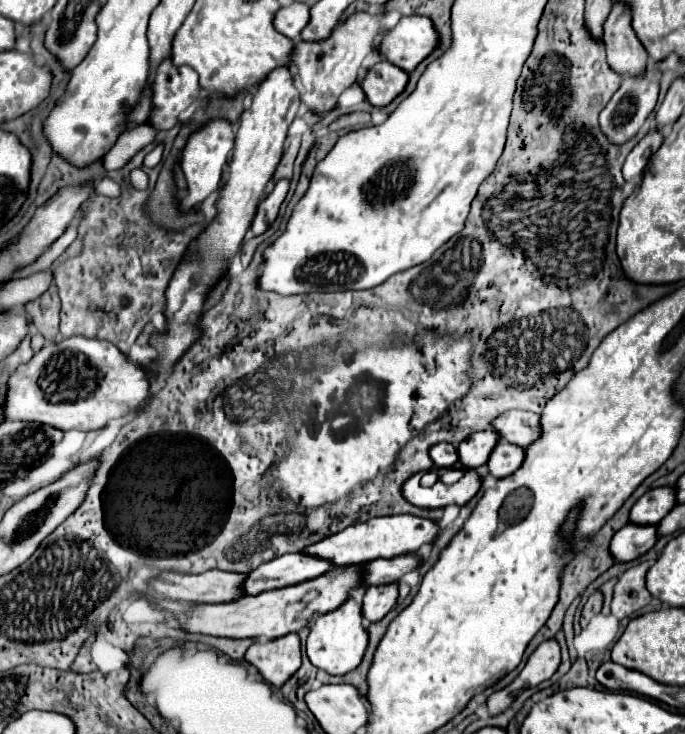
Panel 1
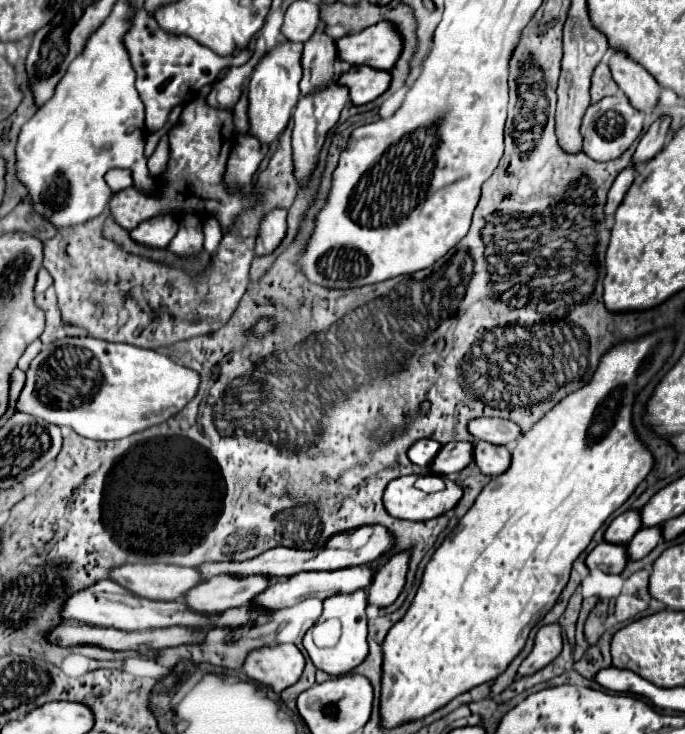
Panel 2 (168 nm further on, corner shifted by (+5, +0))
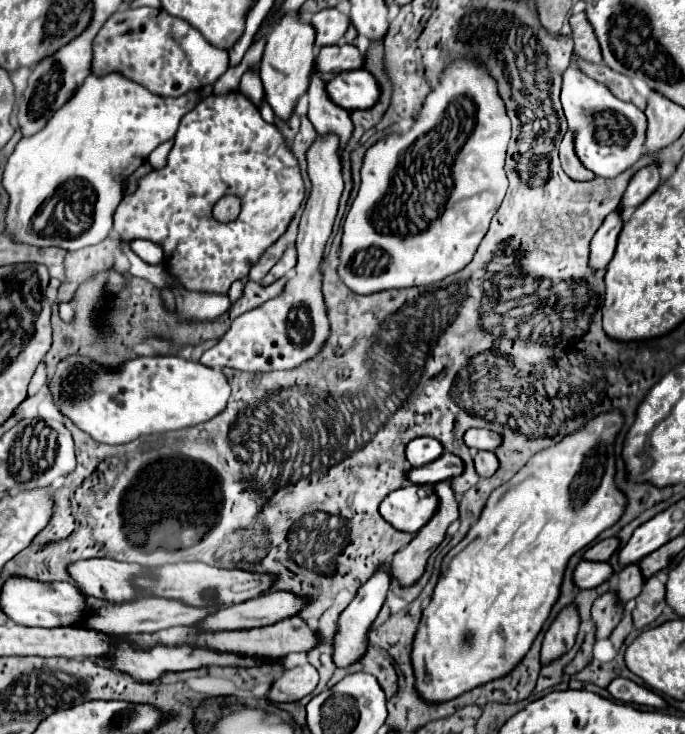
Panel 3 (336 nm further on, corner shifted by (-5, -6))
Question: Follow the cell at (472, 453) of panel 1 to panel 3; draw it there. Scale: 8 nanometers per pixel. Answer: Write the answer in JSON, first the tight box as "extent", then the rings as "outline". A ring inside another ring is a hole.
{"extent":[406,452,464,486],"outline":[[[446,452],[438,460],[426,464],[426,466],[410,468],[406,472],[406,480],[412,482],[412,484],[418,484],[418,486],[424,486],[424,484],[434,484],[434,482],[440,482],[440,480],[460,476],[462,470],[464,470],[462,460],[458,456]]]}

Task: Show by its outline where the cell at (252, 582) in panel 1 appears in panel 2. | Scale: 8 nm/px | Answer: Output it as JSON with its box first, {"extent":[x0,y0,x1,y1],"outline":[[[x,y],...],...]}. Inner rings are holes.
{"extent":[184,576,268,612],"outline":[[[214,576],[212,580],[206,580],[200,586],[192,588],[184,596],[184,602],[194,612],[224,612],[228,608],[246,606],[248,600],[252,600],[256,592],[264,592],[268,584],[268,576],[244,576],[244,580],[238,576]]]}

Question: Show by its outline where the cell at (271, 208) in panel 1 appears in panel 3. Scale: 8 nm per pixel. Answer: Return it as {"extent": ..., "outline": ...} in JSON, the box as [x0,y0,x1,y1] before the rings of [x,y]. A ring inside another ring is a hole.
{"extent":[260,246,296,286],"outline":[[[290,246],[290,248],[284,252],[284,256],[278,260],[278,264],[264,276],[264,280],[260,282],[260,286],[270,286],[272,282],[276,282],[276,280],[280,280],[282,276],[286,276],[294,266],[296,266],[296,250],[294,250],[294,246]]]}

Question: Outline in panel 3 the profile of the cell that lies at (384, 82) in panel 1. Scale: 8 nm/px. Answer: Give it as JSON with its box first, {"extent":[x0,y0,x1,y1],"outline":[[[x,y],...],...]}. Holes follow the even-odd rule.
{"extent":[326,70,380,110],"outline":[[[348,70],[326,82],[330,100],[346,110],[372,108],[380,96],[376,78],[366,70]]]}

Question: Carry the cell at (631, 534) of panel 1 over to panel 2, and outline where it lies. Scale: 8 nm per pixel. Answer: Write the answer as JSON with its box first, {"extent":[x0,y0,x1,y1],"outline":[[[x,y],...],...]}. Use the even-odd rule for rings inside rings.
{"extent":[586,544,628,574],"outline":[[[598,544],[586,558],[590,570],[602,570],[606,574],[620,574],[628,564],[628,546],[626,544]]]}

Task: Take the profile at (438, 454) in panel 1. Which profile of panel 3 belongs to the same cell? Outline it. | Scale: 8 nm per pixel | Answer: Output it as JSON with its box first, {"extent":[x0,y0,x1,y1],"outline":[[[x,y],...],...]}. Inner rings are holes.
{"extent":[406,438,442,466],"outline":[[[414,438],[408,446],[406,446],[406,460],[412,466],[424,466],[426,462],[432,462],[436,458],[442,456],[442,444],[434,438]]]}

